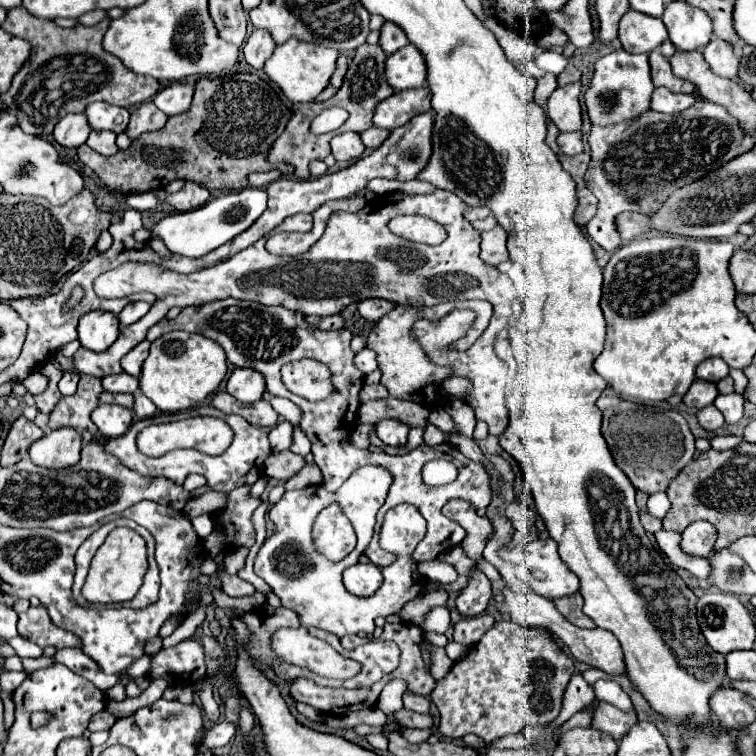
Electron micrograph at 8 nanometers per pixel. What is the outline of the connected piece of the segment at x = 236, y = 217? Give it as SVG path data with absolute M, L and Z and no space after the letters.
M245 188L241 192L229 192L223 194L205 206L197 210L189 210L185 214L171 214L161 218L153 228L151 228L151 240L161 238L163 244L179 256L187 258L201 258L207 252L227 244L233 240L237 234L245 232L267 208L267 194L261 188Z

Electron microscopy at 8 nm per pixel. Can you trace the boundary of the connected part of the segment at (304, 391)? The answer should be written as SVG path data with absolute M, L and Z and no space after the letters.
M311 358L285 364L283 368L283 382L287 390L311 402L325 400L325 396L329 398L335 392L331 378L333 374L329 366Z

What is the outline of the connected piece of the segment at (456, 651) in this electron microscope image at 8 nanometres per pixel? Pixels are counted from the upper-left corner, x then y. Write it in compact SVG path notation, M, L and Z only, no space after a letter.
M449 642L449 644L445 646L445 652L447 652L447 656L455 662L455 660L465 658L465 656L467 656L467 652L469 652L469 648L467 648L467 646L463 646L463 644L459 644L459 642Z

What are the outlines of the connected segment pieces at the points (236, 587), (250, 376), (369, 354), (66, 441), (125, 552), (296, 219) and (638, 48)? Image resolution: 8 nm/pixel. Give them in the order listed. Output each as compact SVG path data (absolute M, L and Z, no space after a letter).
M223 574L223 590L229 596L249 596L249 594L255 594L253 584L241 580L239 576L227 576L227 574Z
M235 368L231 378L227 380L227 392L243 404L259 402L265 390L267 390L267 384L263 374L251 368Z
M363 348L361 352L355 354L355 358L357 358L357 366L359 366L365 374L369 374L369 372L373 372L373 370L377 368L377 354L375 354L371 348Z
M59 428L49 436L39 438L29 448L29 458L43 468L69 468L79 462L79 452L81 434L73 428Z
M115 528L109 532L103 546L91 560L91 568L83 586L83 596L91 602L101 604L119 604L133 600L143 584L147 572L147 546L145 540L131 528Z
M297 214L297 216L289 216L289 218L285 218L285 222L283 222L283 226L279 226L279 228L275 228L269 236L273 236L275 232L289 232L289 230L293 230L293 232L307 232L311 228L311 216L309 214Z
M629 10L619 22L619 40L629 54L647 54L667 40L665 24L661 18Z

